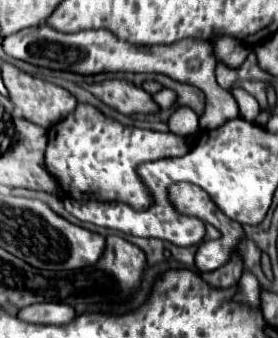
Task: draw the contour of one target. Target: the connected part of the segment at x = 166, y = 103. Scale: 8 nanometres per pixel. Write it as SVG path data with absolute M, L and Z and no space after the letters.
M162 89L160 93L156 93L156 101L158 101L158 105L164 107L164 109L172 107L172 105L176 103L176 99L178 99L178 95L176 95L176 91L172 91L172 89Z

